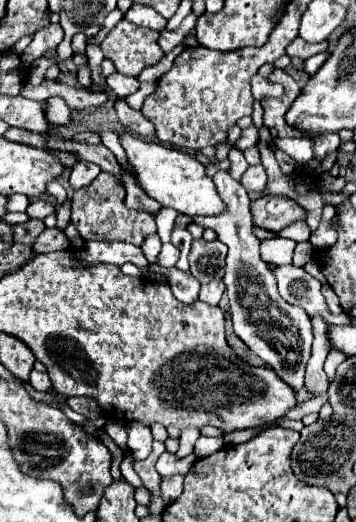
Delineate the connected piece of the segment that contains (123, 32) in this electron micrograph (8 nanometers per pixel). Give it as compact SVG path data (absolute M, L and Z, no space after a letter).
M121 20L99 44L105 58L113 60L117 72L139 76L143 68L157 64L165 54L157 44L159 32Z

